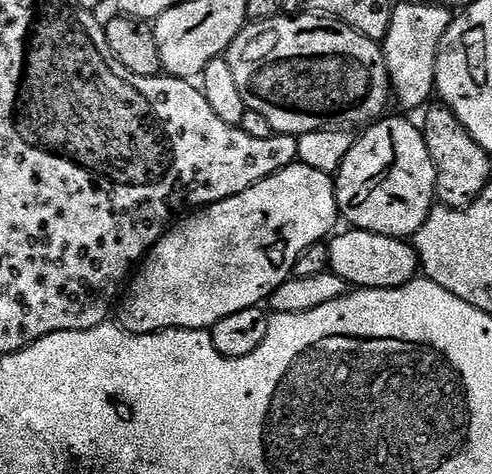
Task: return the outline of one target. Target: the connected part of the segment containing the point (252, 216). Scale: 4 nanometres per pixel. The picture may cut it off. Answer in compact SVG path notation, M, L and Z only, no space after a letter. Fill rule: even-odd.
M298 162L285 166L285 170L277 170L277 174L257 182L257 186L249 186L249 190L241 190L241 194L233 194L233 198L225 198L208 208L192 211L172 224L130 277L129 291L117 308L118 323L126 332L137 336L166 332L168 328L210 330L221 318L237 314L237 310L258 308L270 301L277 286L291 279L297 258L309 246L324 243L336 231L335 223L340 220L335 181L328 173Z

